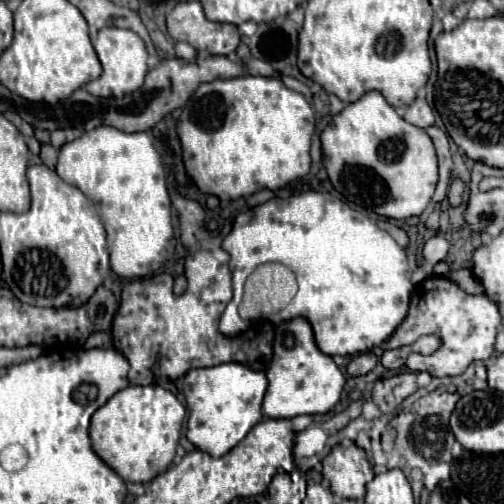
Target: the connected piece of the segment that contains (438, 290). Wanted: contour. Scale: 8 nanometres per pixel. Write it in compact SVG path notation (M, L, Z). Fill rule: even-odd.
M430 276L422 282L424 292L418 298L418 306L412 306L408 310L408 316L404 322L396 328L396 332L382 344L382 350L386 348L398 348L406 344L414 344L424 334L438 334L444 342L444 346L432 354L422 356L412 352L408 356L406 366L414 372L426 370L436 378L444 376L458 376L462 374L474 360L488 360L494 350L494 340L498 326L502 324L502 318L498 314L498 306L486 296L486 294L466 294L458 288L452 280L444 276Z

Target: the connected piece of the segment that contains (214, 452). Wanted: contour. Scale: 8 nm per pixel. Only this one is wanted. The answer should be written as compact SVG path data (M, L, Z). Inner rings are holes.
M238 362L190 370L184 376L184 396L190 410L186 438L214 458L224 456L250 432L254 424L262 420L262 398L266 386L268 380L264 372L256 372Z

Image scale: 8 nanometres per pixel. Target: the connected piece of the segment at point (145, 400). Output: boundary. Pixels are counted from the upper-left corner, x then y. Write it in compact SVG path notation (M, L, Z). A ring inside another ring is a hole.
M158 384L128 386L92 414L92 448L126 482L146 484L172 464L184 416L186 408L170 390Z

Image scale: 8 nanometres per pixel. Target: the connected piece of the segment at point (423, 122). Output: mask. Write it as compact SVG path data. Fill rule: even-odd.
M416 98L416 102L406 108L404 120L418 128L428 128L434 124L434 112L430 110L430 106L424 98Z

